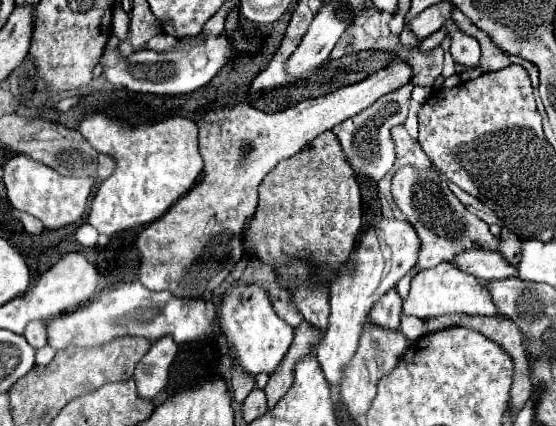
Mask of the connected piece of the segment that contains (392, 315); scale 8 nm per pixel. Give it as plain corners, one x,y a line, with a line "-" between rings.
389,290
369,312
369,322
381,328
399,330
399,314
401,314
401,298
397,290

